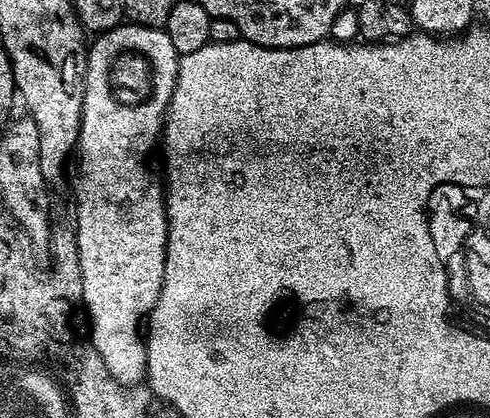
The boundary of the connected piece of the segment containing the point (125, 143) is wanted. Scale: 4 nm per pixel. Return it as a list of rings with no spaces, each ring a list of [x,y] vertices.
[[[123,22],[110,31],[101,33],[98,40],[89,45],[86,55],[86,88],[84,94],[84,106],[82,107],[82,125],[78,128],[78,147],[76,156],[78,160],[78,228],[76,235],[80,254],[80,270],[82,271],[82,304],[84,312],[90,315],[90,340],[93,351],[104,362],[108,374],[124,385],[138,386],[147,379],[146,374],[146,341],[143,336],[144,321],[158,305],[158,299],[162,293],[162,283],[166,274],[166,235],[170,229],[168,219],[168,196],[164,191],[163,181],[146,165],[146,159],[154,152],[154,147],[159,147],[164,136],[166,123],[166,111],[170,105],[170,99],[176,86],[178,77],[178,61],[180,59],[176,46],[172,46],[172,38],[168,38],[166,31],[160,28],[145,28],[142,24]]]

